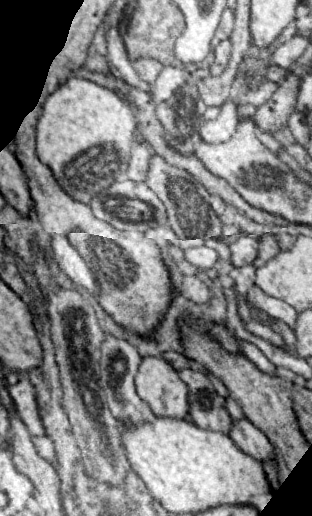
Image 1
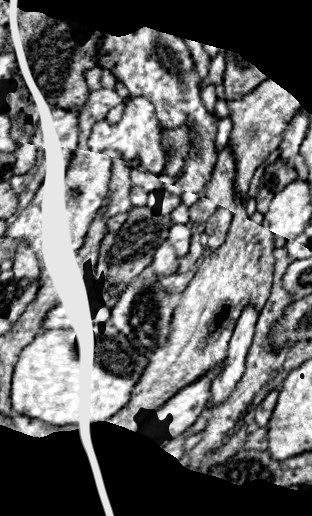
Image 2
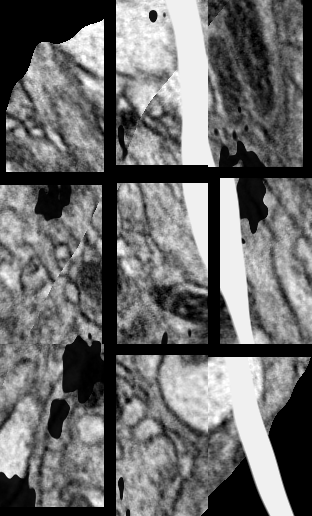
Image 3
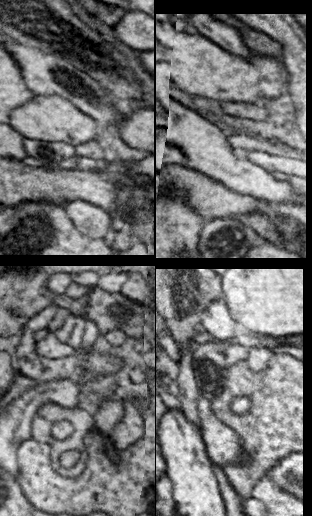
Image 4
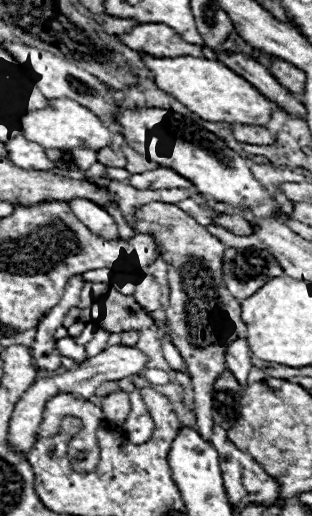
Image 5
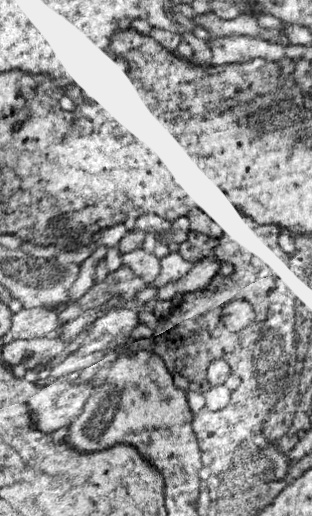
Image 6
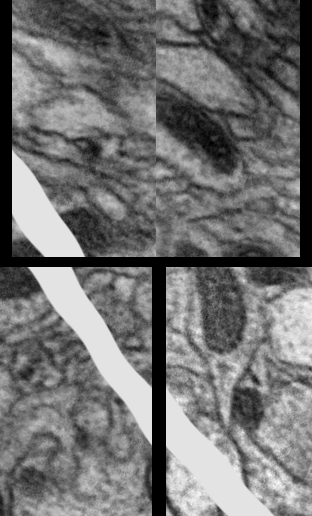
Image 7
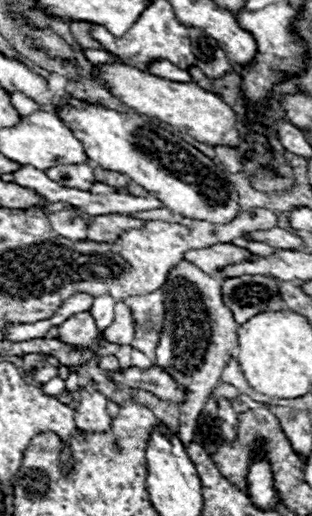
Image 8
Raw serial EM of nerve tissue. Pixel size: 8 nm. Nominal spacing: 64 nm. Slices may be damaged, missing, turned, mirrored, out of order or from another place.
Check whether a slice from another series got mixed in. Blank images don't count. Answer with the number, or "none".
6

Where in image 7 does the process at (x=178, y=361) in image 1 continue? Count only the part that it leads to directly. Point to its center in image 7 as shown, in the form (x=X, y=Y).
(x=137, y=148)

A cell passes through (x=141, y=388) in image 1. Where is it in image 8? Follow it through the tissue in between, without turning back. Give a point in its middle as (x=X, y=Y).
(x=42, y=141)

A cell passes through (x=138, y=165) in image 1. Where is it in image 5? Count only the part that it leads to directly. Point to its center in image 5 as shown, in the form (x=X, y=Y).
(x=238, y=355)

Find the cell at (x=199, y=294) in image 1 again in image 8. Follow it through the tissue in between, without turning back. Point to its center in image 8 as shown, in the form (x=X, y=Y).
(x=67, y=224)

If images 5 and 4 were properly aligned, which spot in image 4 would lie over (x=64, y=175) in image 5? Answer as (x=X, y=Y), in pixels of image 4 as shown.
(x=46, y=166)

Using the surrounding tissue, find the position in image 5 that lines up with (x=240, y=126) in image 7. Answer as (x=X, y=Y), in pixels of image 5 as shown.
(x=245, y=133)

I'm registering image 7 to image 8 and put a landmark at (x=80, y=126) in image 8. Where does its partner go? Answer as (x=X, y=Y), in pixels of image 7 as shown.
(x=110, y=96)

